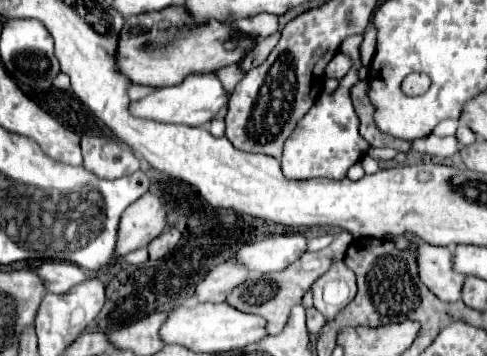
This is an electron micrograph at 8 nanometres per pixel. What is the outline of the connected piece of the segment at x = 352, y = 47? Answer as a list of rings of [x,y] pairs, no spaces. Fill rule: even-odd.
[[[357,34],[357,36],[351,36],[349,40],[345,40],[341,44],[339,52],[347,54],[347,56],[353,56],[353,68],[349,70],[349,74],[357,74],[357,68],[361,66],[361,62],[359,62],[359,44],[361,44],[361,40],[363,40],[363,34]]]

